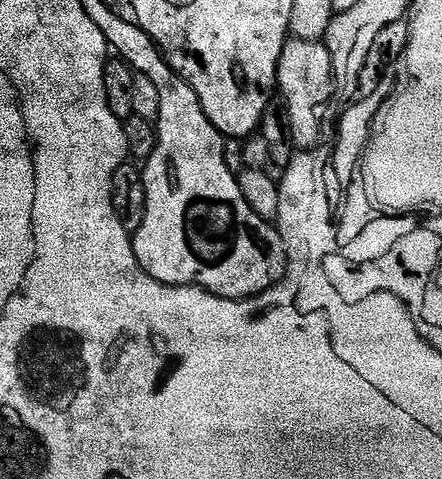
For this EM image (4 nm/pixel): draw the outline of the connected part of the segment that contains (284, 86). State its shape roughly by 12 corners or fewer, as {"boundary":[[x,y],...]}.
{"boundary":[[290,37],[277,90],[293,144],[313,152],[323,138],[334,85],[324,41]]}

